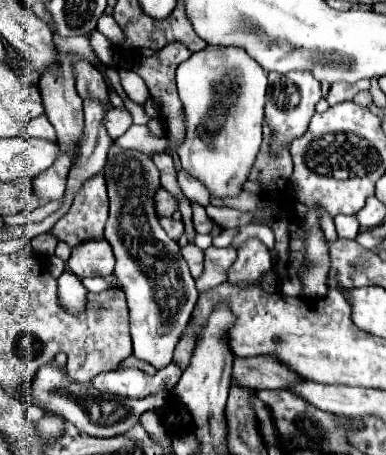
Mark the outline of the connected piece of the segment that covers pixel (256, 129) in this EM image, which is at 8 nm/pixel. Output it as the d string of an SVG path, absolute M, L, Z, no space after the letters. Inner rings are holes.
M208 45L206 49L202 49L202 51L198 51L198 53L192 53L192 57L190 57L188 61L184 61L184 63L182 63L182 65L180 65L178 69L176 69L176 83L178 83L178 93L180 93L180 99L182 99L182 103L184 103L184 113L186 113L186 123L188 123L188 127L186 127L186 135L188 135L188 141L184 141L184 145L178 145L178 147L176 147L176 151L178 151L178 157L180 157L180 163L182 163L182 167L184 167L184 169L186 169L186 171L188 171L188 173L190 173L192 177L200 179L200 181L202 181L202 183L204 183L204 185L208 187L208 191L210 191L212 195L216 195L216 197L226 197L226 195L238 195L238 193L242 191L242 183L246 181L246 177L248 177L248 171L250 171L250 167L252 167L252 163L254 163L254 159L256 159L256 155L258 155L260 143L262 143L262 119L264 119L264 101L266 101L266 73L264 73L264 69L262 69L262 67L260 67L260 65L258 65L258 63L256 63L256 61L254 61L254 59L252 59L252 57L250 57L250 55L246 53L246 51L244 51L244 49L240 49L240 47L210 47L210 45ZM230 81L234 81L234 83L236 83L236 87L230 87ZM222 83L228 83L228 87L230 87L230 89L234 89L234 95L238 95L238 101L230 101L230 97L222 97L222 95L218 93L218 85L222 85ZM220 105L222 105L222 107L228 107L228 117L226 117L226 121L224 121L224 123L220 123L220 125L218 125L218 127L216 127L216 129L214 129L214 131L210 133L210 141L200 141L200 135L202 135L204 131L208 131L208 127L206 127L206 125L202 125L202 123L204 123L204 121L206 121L208 117L212 117L214 109L218 109Z

